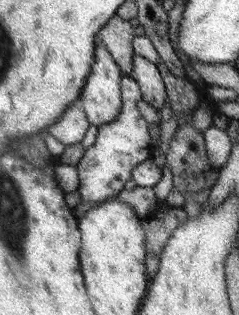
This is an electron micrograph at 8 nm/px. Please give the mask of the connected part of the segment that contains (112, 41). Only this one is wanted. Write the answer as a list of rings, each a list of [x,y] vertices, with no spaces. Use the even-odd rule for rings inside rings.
[[[115,16],[99,32],[98,41],[102,41],[113,58],[129,76],[133,69],[132,61],[135,55],[132,41],[135,37],[133,26],[119,16]]]

